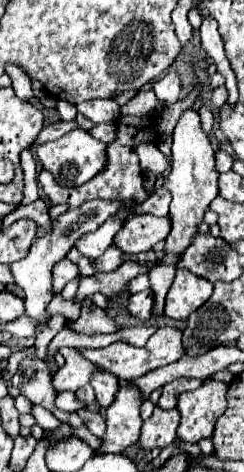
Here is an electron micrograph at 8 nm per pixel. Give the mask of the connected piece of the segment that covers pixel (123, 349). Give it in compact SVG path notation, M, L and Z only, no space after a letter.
M165 326L165 328L159 328L159 330L147 340L147 344L145 344L143 348L135 348L135 346L131 346L131 344L127 344L127 342L115 342L115 344L111 344L111 346L107 346L107 348L99 348L99 350L81 348L79 354L81 354L83 358L95 362L97 366L109 370L109 372L115 374L117 378L129 380L129 378L139 378L141 374L147 374L147 372L151 372L151 370L155 370L155 368L159 368L159 366L167 366L167 364L171 364L171 362L177 362L177 360L185 354L185 346L183 346L181 336L183 336L181 330Z

